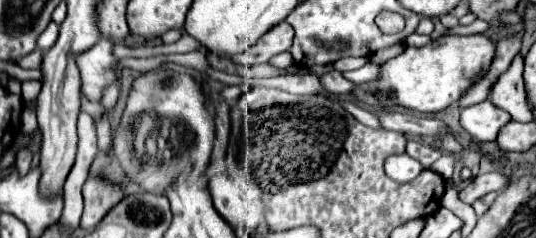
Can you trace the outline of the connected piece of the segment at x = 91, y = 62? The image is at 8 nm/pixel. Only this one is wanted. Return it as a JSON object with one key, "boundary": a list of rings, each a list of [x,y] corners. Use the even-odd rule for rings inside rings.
{"boundary":[[[101,38],[93,48],[89,48],[77,58],[79,70],[81,70],[81,94],[89,102],[101,102],[103,90],[111,86],[111,82],[119,82],[119,62],[121,60],[113,54],[113,48],[115,48],[115,42],[111,42],[109,38]]]}

